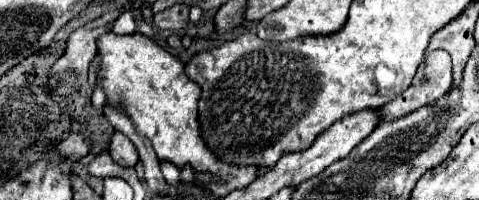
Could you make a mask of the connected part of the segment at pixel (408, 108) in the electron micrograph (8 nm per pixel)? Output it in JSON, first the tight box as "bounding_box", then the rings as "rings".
{"bounding_box":[382,50,452,120],"rings":[[[444,50],[428,52],[418,66],[418,72],[410,84],[396,100],[388,102],[388,106],[382,108],[382,120],[404,116],[420,106],[426,106],[428,102],[436,102],[444,92],[448,92],[452,86],[452,64],[450,54]]]}

